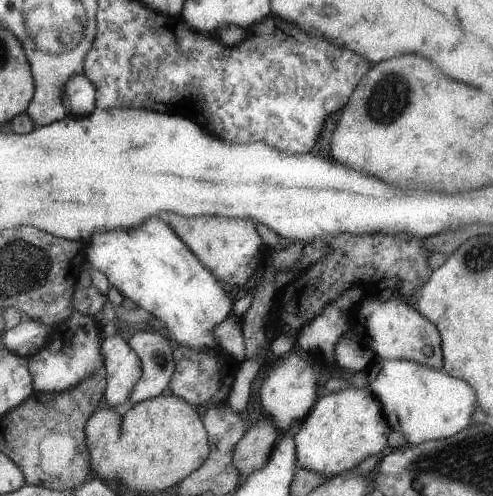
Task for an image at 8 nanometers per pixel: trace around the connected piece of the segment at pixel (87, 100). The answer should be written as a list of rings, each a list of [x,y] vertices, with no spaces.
[[[76,73],[64,83],[60,102],[71,117],[89,115],[96,106],[95,90],[82,73]]]

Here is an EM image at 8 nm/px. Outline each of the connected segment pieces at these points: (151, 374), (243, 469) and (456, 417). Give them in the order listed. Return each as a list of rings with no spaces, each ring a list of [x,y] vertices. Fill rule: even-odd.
[[[142,325],[142,330],[135,332],[126,344],[137,354],[142,367],[139,381],[126,401],[127,406],[132,406],[168,389],[174,372],[173,344],[165,335],[149,330],[147,325]]]
[[[257,421],[253,424],[255,426],[249,428],[235,444],[232,453],[232,466],[241,479],[267,463],[279,435],[269,421]]]
[[[374,357],[367,370],[364,369],[364,373],[367,374],[367,390],[382,407],[388,426],[392,430],[401,432],[409,445],[426,442],[431,438],[449,438],[451,434],[463,430],[471,422],[472,414],[477,410],[473,388],[464,381],[448,376],[443,370],[432,370],[410,361]]]

